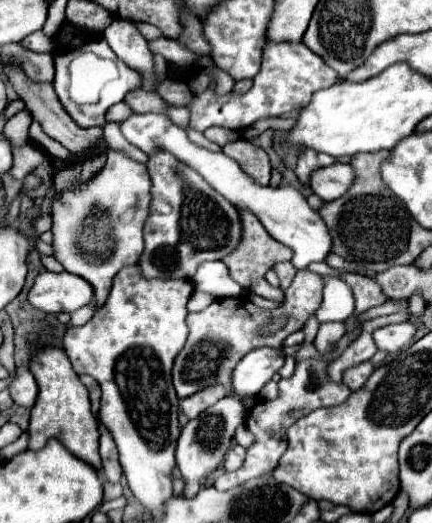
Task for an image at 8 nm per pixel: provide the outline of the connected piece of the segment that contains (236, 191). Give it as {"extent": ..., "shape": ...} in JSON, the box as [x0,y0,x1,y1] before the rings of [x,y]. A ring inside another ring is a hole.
{"extent":[121,113,331,269],"shape":[[[133,113],[129,119],[125,119],[121,123],[121,133],[131,145],[139,147],[145,155],[153,155],[159,149],[169,151],[185,165],[191,165],[217,193],[223,193],[223,197],[231,205],[235,205],[237,209],[251,211],[263,223],[263,227],[273,239],[277,239],[279,243],[293,249],[291,261],[297,269],[307,269],[311,263],[323,261],[327,257],[327,253],[331,251],[331,237],[327,233],[327,225],[323,225],[323,219],[319,219],[319,213],[309,207],[307,199],[295,187],[291,187],[291,185],[263,187],[263,185],[255,183],[253,177],[243,173],[243,169],[237,165],[237,161],[233,161],[225,153],[221,153],[221,151],[215,153],[215,151],[209,151],[209,149],[189,141],[187,131],[177,127],[175,123],[171,123],[171,119],[167,115]]]}

